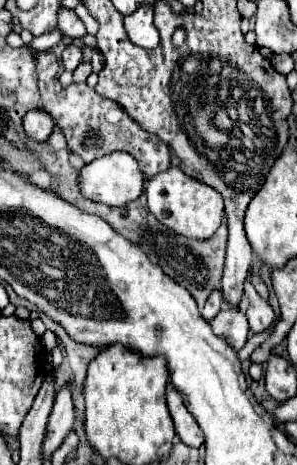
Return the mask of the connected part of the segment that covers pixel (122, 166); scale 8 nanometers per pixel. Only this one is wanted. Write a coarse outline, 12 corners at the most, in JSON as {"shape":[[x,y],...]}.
{"shape":[[127,152],[81,168],[85,198],[125,206],[141,196],[145,174]]}

